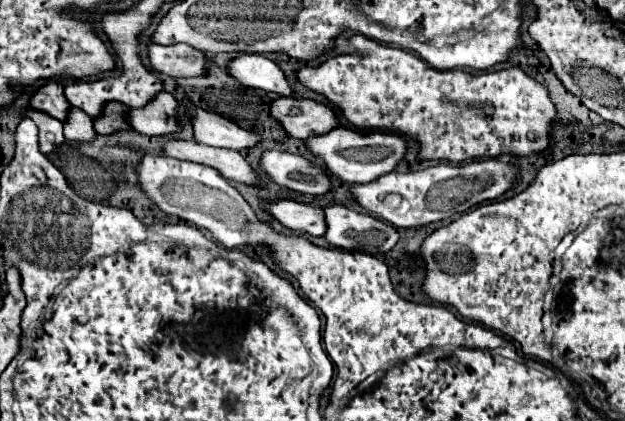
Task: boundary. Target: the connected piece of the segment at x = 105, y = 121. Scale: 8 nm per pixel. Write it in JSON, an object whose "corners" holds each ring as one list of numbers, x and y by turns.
{"corners":[[111,103,107,105,103,117,95,119,95,131,99,131,101,135,109,135,123,129,131,129,127,123,127,115,129,115,129,107,121,103]]}

